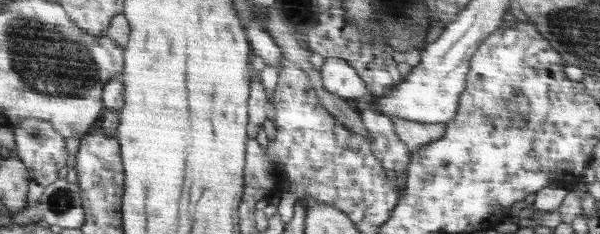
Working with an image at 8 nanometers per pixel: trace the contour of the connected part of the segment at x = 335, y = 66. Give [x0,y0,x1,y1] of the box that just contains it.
[320,58,372,101]

